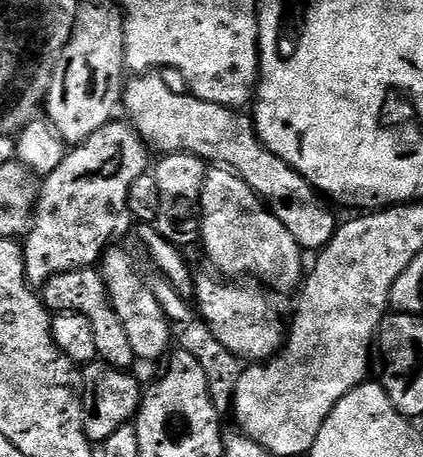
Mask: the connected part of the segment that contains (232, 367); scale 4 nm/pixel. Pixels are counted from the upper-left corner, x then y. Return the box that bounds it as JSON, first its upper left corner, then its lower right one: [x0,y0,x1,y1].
[148,275,240,415]

